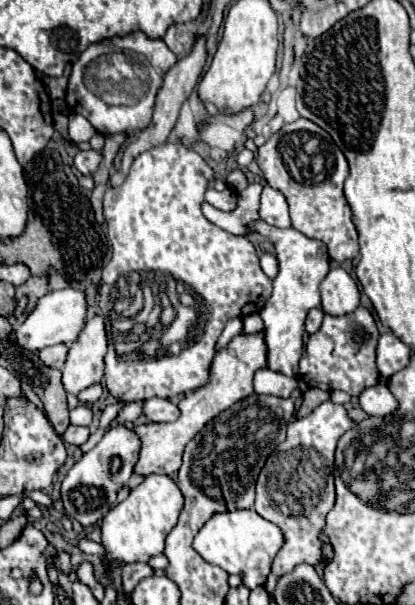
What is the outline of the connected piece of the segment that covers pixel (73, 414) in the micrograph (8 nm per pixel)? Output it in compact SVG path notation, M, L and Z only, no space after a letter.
M78 404L70 410L70 422L76 426L90 426L92 424L92 410L86 404Z

